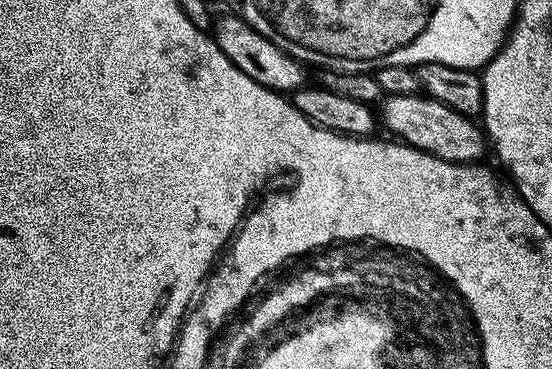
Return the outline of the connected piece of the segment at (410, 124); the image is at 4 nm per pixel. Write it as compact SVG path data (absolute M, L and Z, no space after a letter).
M412 92L411 94L395 94L394 96L386 95L379 104L379 120L389 132L394 132L398 141L404 142L423 150L432 156L443 158L447 162L455 162L456 164L472 164L482 159L485 148L487 152L487 137L480 123L474 122L470 117L464 116L461 112L451 110L451 106L447 106L443 102L433 100L430 96Z

